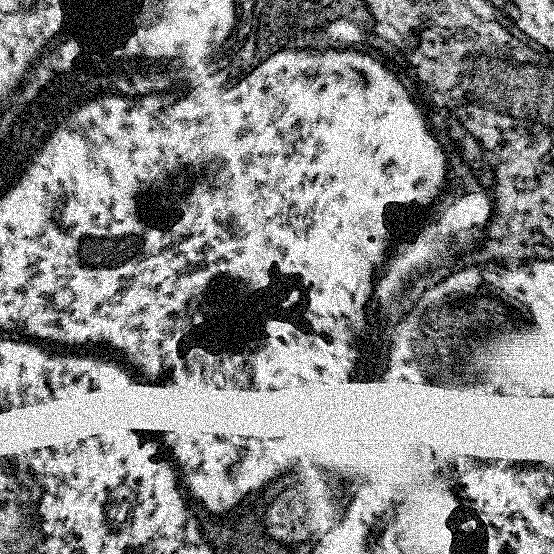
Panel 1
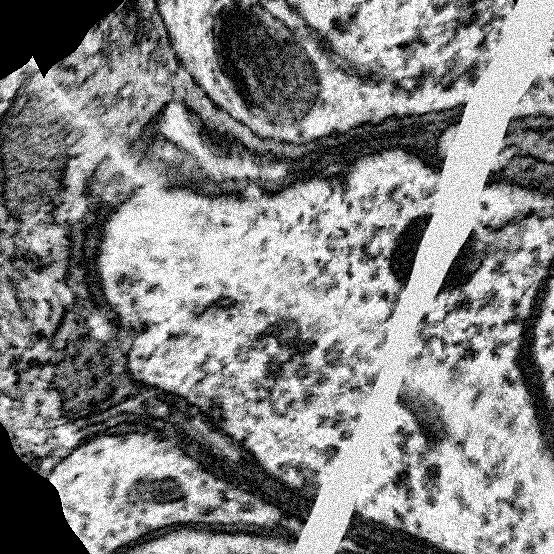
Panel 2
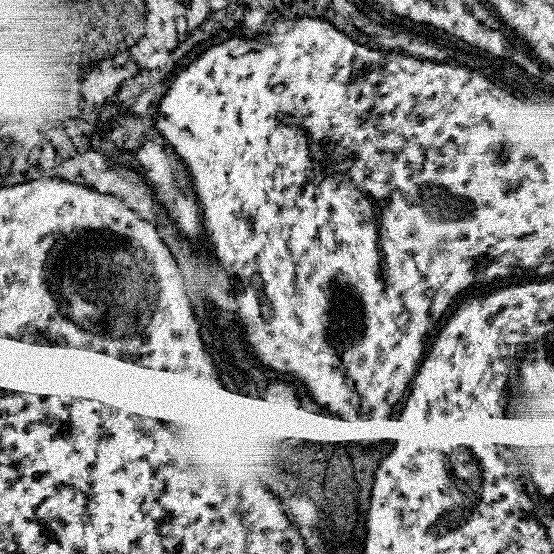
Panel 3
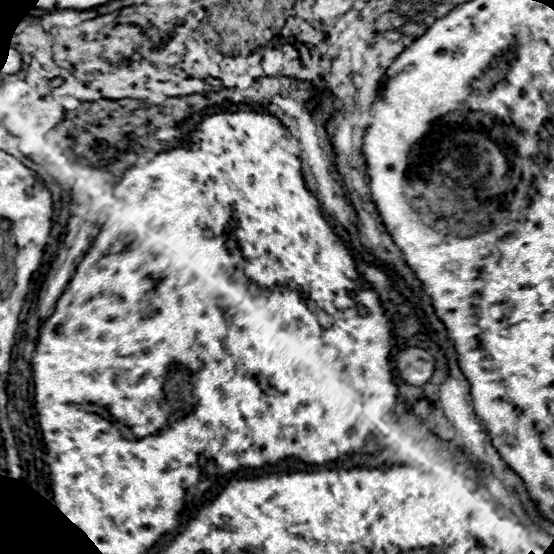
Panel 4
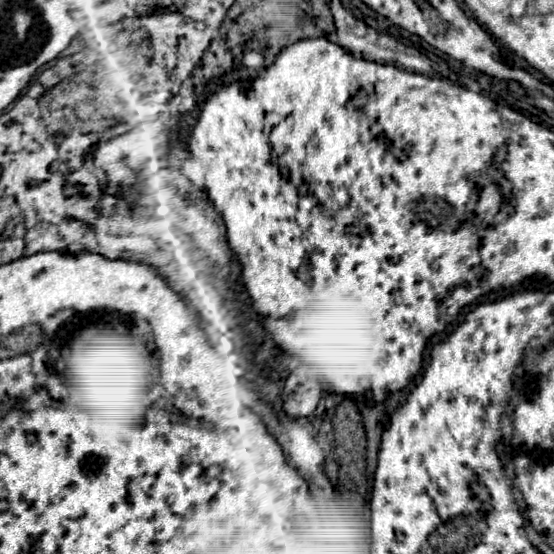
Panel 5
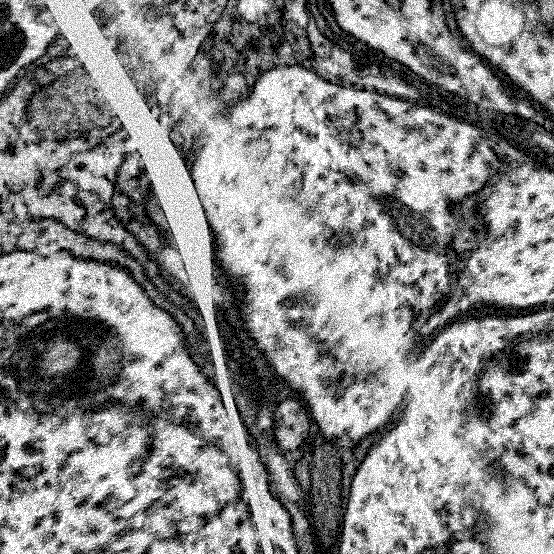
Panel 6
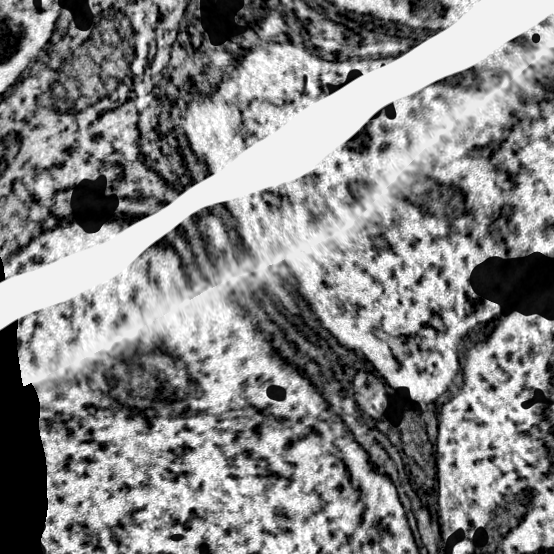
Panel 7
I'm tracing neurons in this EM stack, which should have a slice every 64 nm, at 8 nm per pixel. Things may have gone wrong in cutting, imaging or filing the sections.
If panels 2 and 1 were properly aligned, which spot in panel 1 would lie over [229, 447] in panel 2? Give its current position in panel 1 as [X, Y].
[149, 86]

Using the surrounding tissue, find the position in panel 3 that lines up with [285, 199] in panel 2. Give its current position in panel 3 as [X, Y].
[206, 216]

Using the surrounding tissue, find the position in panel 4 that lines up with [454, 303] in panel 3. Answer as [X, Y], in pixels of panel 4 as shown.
[249, 479]

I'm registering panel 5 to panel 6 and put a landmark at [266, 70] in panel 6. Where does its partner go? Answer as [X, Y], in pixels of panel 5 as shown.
[290, 49]

